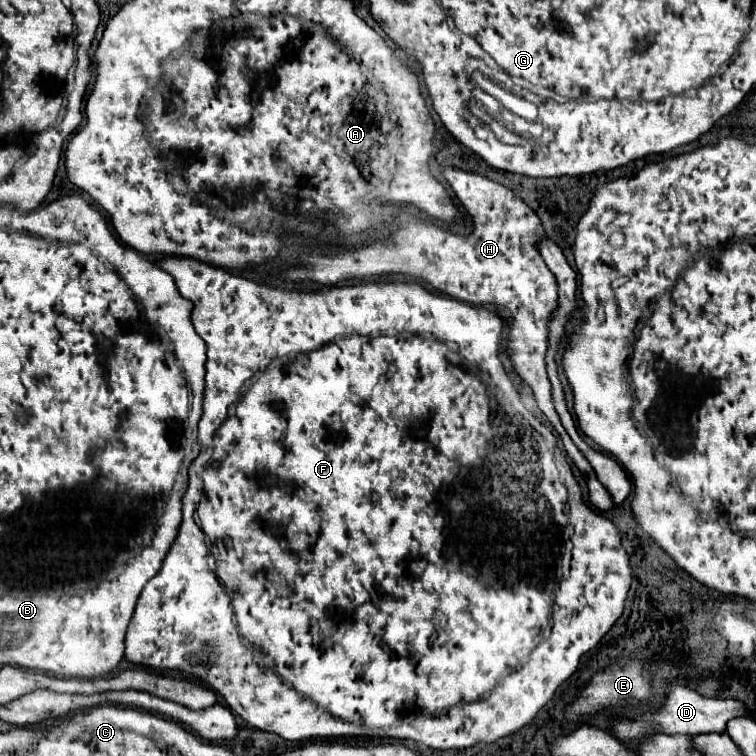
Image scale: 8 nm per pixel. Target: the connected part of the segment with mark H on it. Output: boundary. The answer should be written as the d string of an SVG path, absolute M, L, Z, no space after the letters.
M445 169L445 179L455 191L461 205L473 219L473 233L461 237L433 227L415 219L411 213L399 213L399 229L385 243L369 243L343 255L323 257L311 255L305 257L301 269L289 271L289 279L306 279L332 286L346 280L362 280L379 277L381 273L407 273L429 281L435 289L451 295L453 299L471 303L471 305L497 305L507 307L513 317L513 327L509 331L509 351L511 361L521 375L521 379L531 385L535 393L537 407L557 429L567 455L575 461L581 471L593 471L585 455L567 435L561 419L553 407L551 383L547 377L547 335L549 321L553 311L559 307L557 281L553 273L545 267L545 261L539 253L539 241L545 237L541 221L535 211L525 205L511 189L461 169Z

